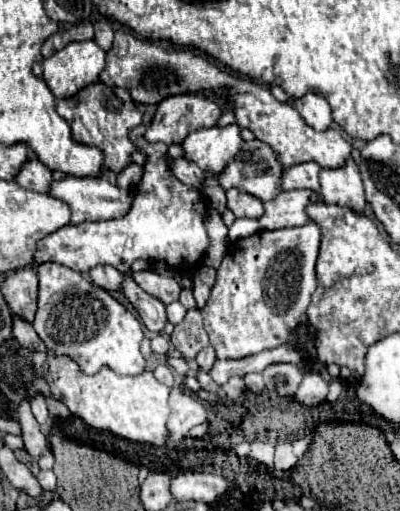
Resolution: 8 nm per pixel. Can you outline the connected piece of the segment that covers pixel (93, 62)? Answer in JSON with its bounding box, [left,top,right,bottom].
[41,41,105,97]

